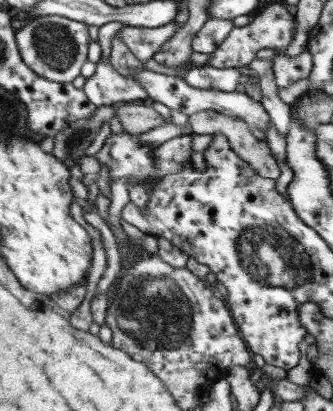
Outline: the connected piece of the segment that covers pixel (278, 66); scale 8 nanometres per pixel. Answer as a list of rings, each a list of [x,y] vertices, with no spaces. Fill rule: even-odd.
[[[304,45],[304,51],[296,57],[286,57],[286,55],[276,55],[272,59],[272,72],[274,73],[276,86],[285,89],[297,84],[310,74],[312,69],[312,55],[308,50],[308,45]]]

